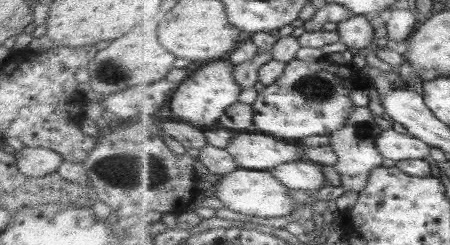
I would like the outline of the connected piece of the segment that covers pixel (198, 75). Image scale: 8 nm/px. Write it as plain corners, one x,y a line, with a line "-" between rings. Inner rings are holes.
229,59
213,60
199,66
182,81
183,85
179,85
175,95
171,96
171,103
167,103
171,116
200,129
219,127
219,118
223,117
230,105
238,103
241,95
242,85
236,78
235,66

